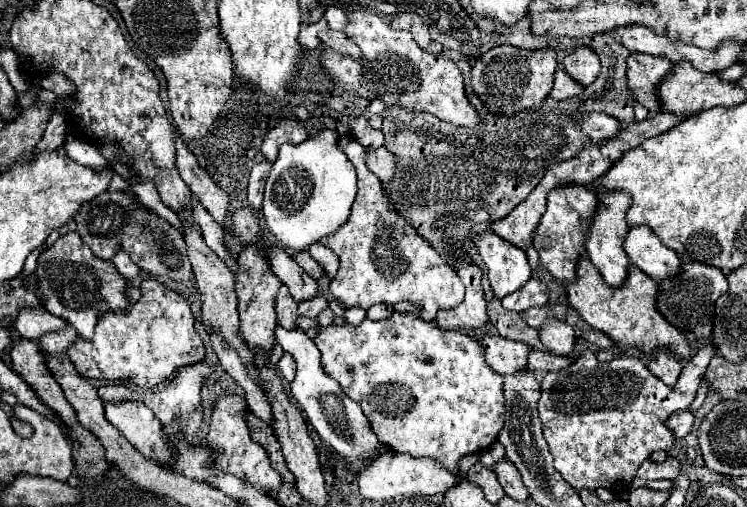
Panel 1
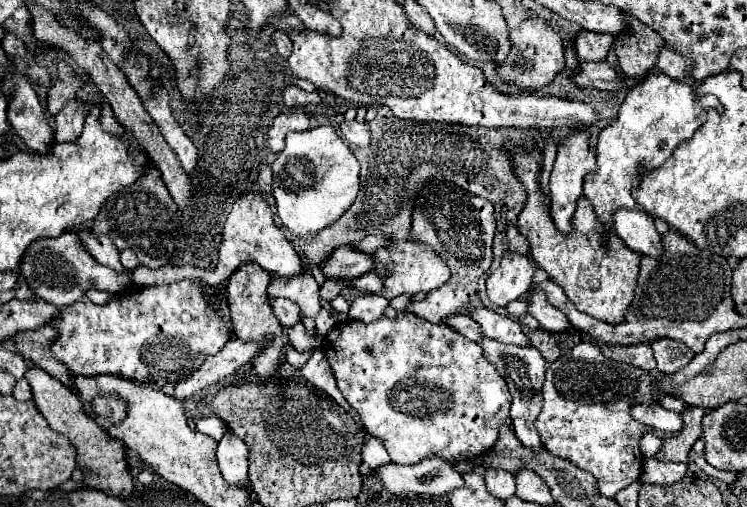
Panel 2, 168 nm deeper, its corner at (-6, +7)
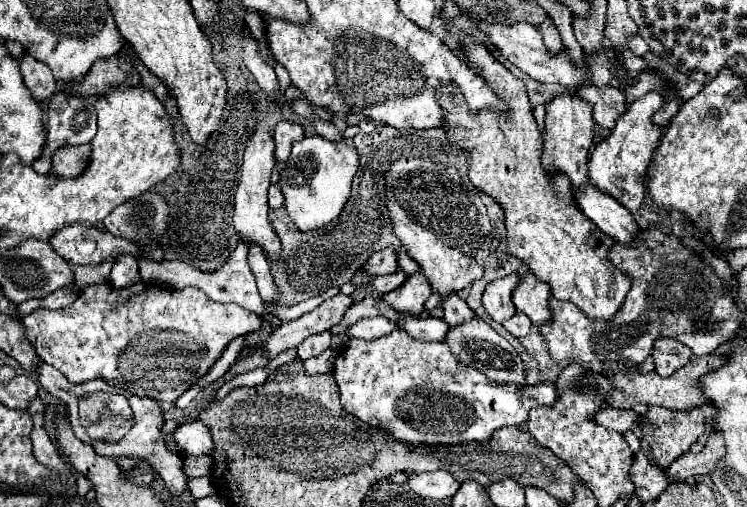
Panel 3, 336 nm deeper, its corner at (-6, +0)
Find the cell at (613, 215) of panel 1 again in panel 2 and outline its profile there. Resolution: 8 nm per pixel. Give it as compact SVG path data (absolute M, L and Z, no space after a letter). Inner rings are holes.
M660 70L650 72L644 82L628 90L618 110L616 122L606 126L598 136L598 168L596 172L588 174L588 178L584 178L584 196L592 202L600 222L606 228L610 228L612 212L616 208L636 208L632 188L640 182L642 174L658 168L680 142L692 138L698 126L704 124L710 108L719 114L724 112L723 105L714 95L696 96L692 86L680 84Z

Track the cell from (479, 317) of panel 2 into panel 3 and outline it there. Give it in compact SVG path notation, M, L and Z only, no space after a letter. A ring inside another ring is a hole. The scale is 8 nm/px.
M458 295L448 297L448 301L444 301L442 309L444 309L444 321L448 321L448 325L452 325L452 327L468 323L476 317L474 311L466 305L466 301L462 301Z

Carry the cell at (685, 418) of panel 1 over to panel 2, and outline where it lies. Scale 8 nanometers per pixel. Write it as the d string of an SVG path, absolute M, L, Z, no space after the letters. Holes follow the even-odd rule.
M658 402L634 404L630 414L632 418L636 418L636 422L642 422L644 426L650 426L652 430L658 430L658 432L678 434L682 430L682 416L678 412L664 410Z

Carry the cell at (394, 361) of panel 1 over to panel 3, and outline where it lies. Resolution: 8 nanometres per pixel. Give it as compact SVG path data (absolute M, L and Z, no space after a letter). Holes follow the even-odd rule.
M402 329L374 341L348 339L346 347L338 351L332 371L344 409L366 425L394 435L410 449L488 441L500 427L522 425L532 407L556 401L550 381L518 393L462 363L446 343L426 343Z

